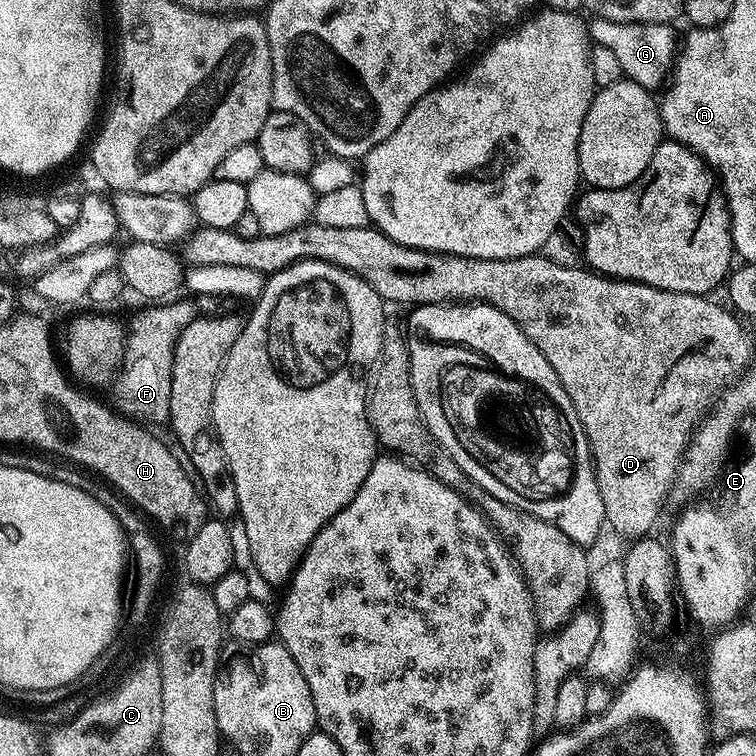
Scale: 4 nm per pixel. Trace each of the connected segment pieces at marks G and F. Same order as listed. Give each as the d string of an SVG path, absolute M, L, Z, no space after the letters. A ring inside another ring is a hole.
M599 18L591 22L593 24L587 25L591 43L611 50L618 57L618 62L622 62L622 70L627 79L638 82L638 86L649 90L656 90L656 87L659 89L665 83L678 51L678 36L676 40L675 34L672 33L672 24L635 24Z
M169 299L167 302L158 302L153 306L146 306L142 312L138 313L126 328L126 339L124 342L124 358L127 363L121 367L114 383L111 385L112 396L116 399L117 411L121 415L135 420L137 424L145 426L156 426L152 424L168 424L170 414L170 382L172 381L172 367L174 366L174 356L176 350L176 340L180 337L180 332L190 322L198 319L198 311L188 300Z

